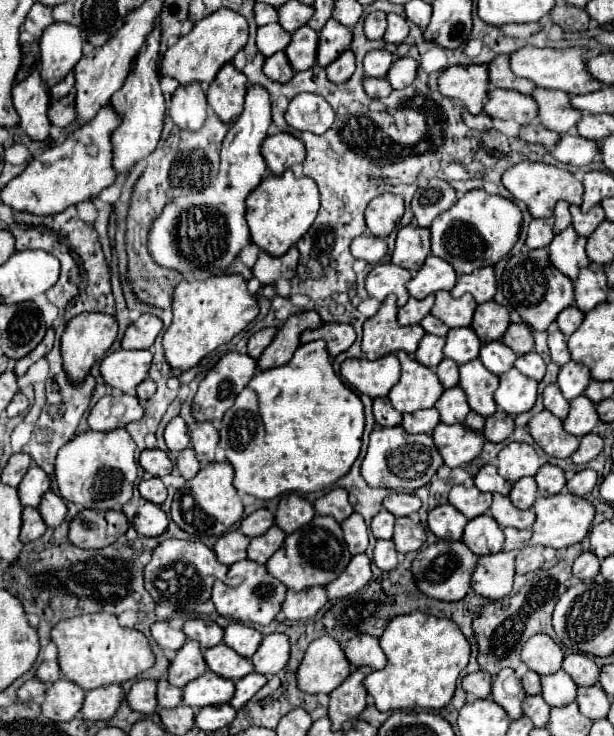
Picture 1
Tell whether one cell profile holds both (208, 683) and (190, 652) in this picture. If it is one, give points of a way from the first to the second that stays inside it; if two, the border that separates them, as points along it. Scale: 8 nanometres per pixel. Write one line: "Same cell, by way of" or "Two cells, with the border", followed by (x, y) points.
Two cells, with the border (182, 688), (184, 688), (190, 681), (192, 681), (192, 679), (195, 679), (196, 677), (200, 677), (200, 675), (203, 675), (207, 670)

